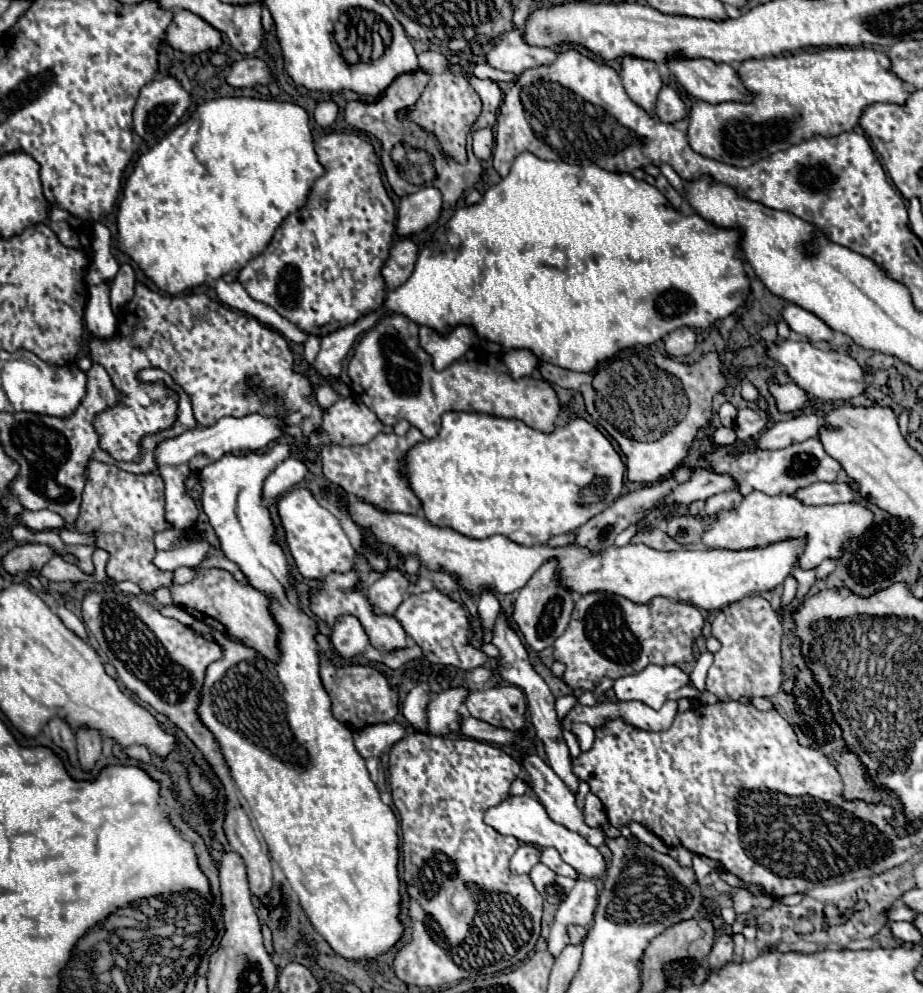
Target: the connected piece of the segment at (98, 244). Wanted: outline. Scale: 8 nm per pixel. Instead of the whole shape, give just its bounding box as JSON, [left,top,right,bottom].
[86,222,119,284]

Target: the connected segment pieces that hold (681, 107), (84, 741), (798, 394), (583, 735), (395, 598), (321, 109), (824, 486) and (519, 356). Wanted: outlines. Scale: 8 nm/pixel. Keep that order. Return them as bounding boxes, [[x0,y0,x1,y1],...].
[[656,86,688,122],[76,728,102,770],[770,384,808,412],[572,724,594,752],[366,570,408,616],[314,100,340,128],[794,482,856,506],[504,350,540,380]]

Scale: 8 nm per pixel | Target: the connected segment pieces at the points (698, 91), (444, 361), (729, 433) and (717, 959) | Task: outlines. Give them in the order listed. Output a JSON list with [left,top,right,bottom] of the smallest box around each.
[[668,58,752,104],[420,326,476,370],[712,426,736,444],[706,934,734,968]]

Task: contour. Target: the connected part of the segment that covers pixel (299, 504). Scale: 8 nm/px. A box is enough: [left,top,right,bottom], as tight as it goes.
[278,488,358,580]

